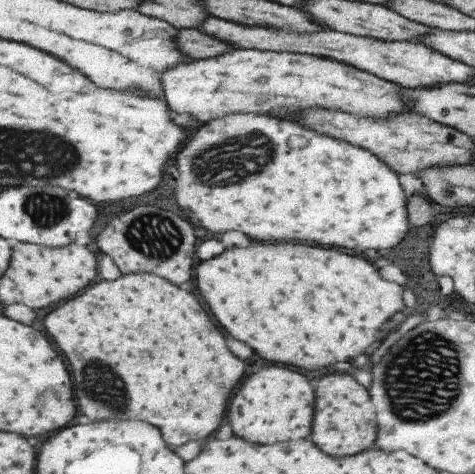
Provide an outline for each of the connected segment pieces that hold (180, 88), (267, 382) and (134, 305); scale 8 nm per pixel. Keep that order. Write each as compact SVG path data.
M233 49L226 54L209 59L184 61L177 67L169 68L163 78L165 78L167 102L171 104L171 108L173 110L177 108L179 114L183 112L193 114L201 122L209 122L219 116L231 114L265 115L267 112L281 108L324 108L346 112L353 116L375 118L375 120L385 120L387 116L397 116L397 114L415 114L411 110L413 104L405 104L405 96L401 96L401 90L405 90L405 87L376 78L340 61L300 53Z
M271 364L245 380L229 407L229 422L237 436L257 444L275 444L308 438L313 416L313 390L299 370Z
M127 274L115 282L97 282L97 284L89 286L81 296L65 302L57 310L53 310L45 318L45 328L53 336L53 340L57 340L57 346L61 348L61 352L65 352L65 356L73 368L73 382L77 384L77 402L79 402L79 408L85 416L89 416L91 420L109 418L109 420L145 420L145 422L151 422L151 424L159 426L161 432L165 432L165 442L171 446L181 446L189 440L203 440L209 434L213 434L223 422L231 390L239 384L239 380L247 372L247 364L243 360L239 360L237 356L233 356L233 352L229 350L229 346L225 342L221 328L209 316L209 312L205 310L201 300L193 292L187 292L187 290L183 290L183 288L179 288L179 286L171 284L169 280L155 276L155 274Z

